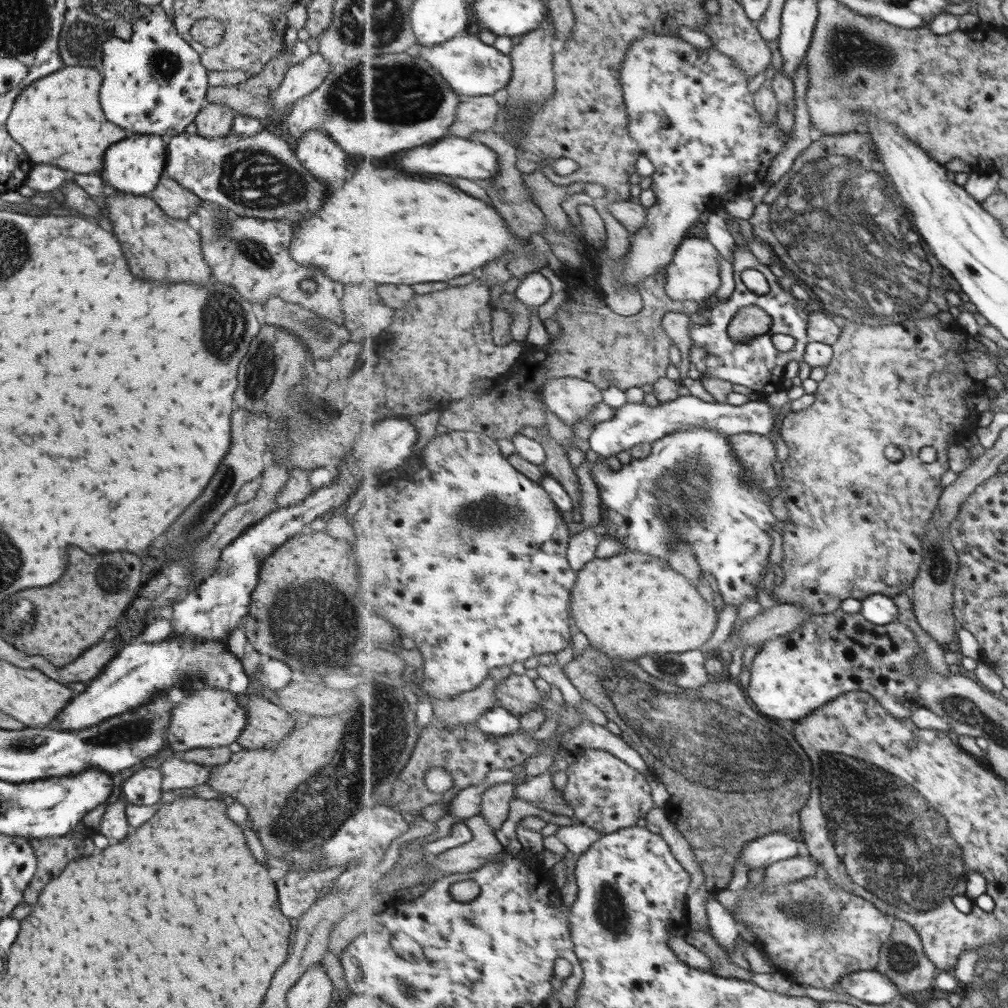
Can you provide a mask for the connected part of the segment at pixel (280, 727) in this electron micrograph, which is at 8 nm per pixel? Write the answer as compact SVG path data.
M247 691L239 699L240 707L248 715L246 726L237 738L244 749L274 747L295 727L291 715L267 698Z

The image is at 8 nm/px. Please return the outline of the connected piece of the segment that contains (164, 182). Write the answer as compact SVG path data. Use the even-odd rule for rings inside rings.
M165 170L158 186L150 192L148 197L156 201L164 214L184 221L190 214L194 214L195 208L202 205L204 201L168 177Z

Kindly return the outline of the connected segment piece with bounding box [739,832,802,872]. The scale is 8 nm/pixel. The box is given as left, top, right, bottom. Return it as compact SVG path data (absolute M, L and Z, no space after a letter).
M785 832L772 833L748 843L739 861L747 862L750 872L755 868L767 868L775 862L798 856L800 841Z

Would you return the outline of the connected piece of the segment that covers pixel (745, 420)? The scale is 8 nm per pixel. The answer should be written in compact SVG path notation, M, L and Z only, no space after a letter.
M693 395L680 397L678 400L660 402L658 406L643 403L626 403L617 409L616 418L598 424L591 436L591 448L600 458L617 463L622 452L631 451L642 442L650 442L653 446L665 436L681 430L693 428L713 428L727 436L740 433L775 434L776 412L764 398L734 406L729 403L710 403Z

